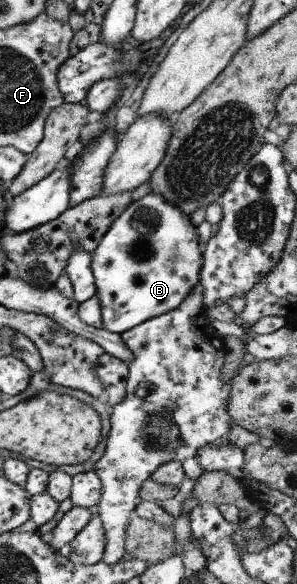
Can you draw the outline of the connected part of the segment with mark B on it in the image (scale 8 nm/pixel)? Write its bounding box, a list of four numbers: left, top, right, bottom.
[90,192,202,335]

